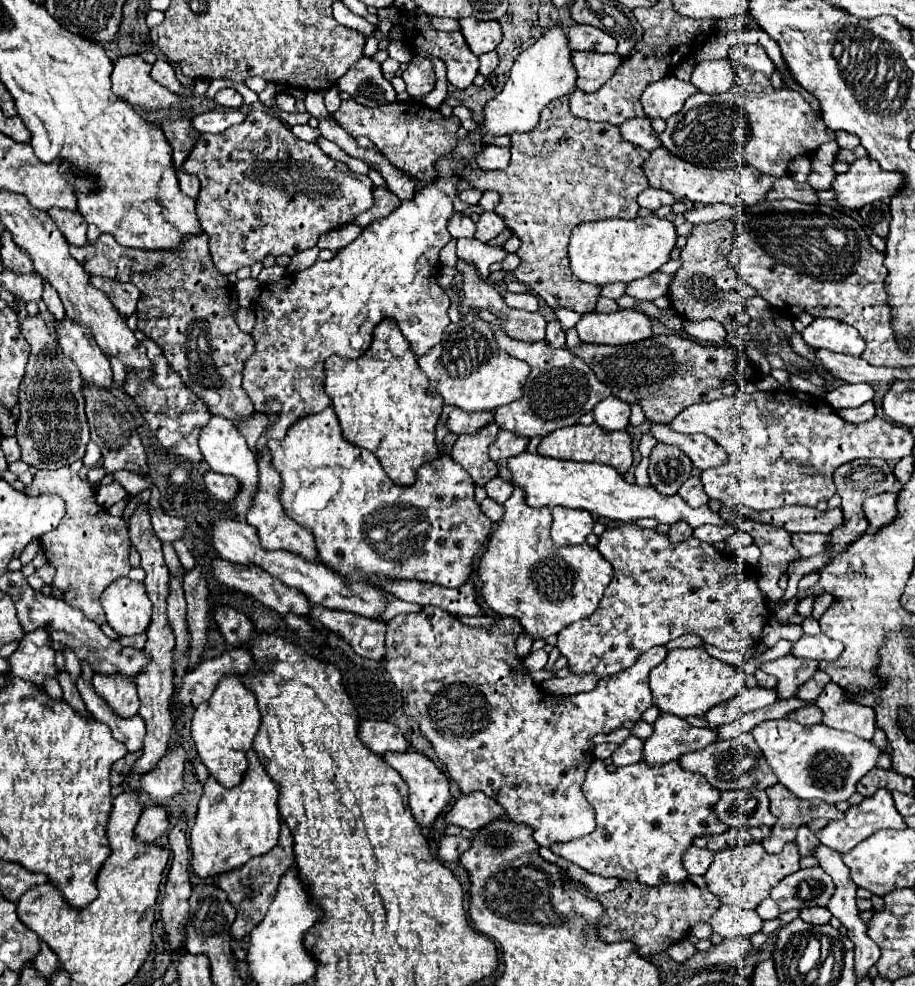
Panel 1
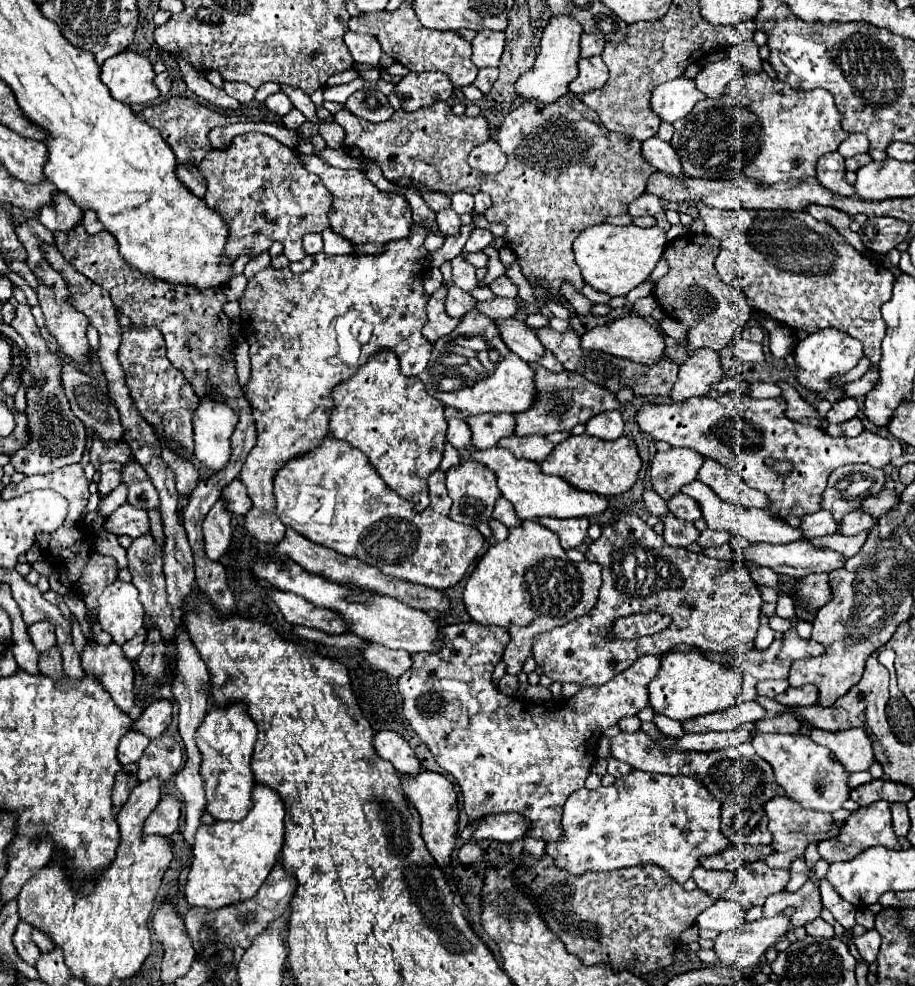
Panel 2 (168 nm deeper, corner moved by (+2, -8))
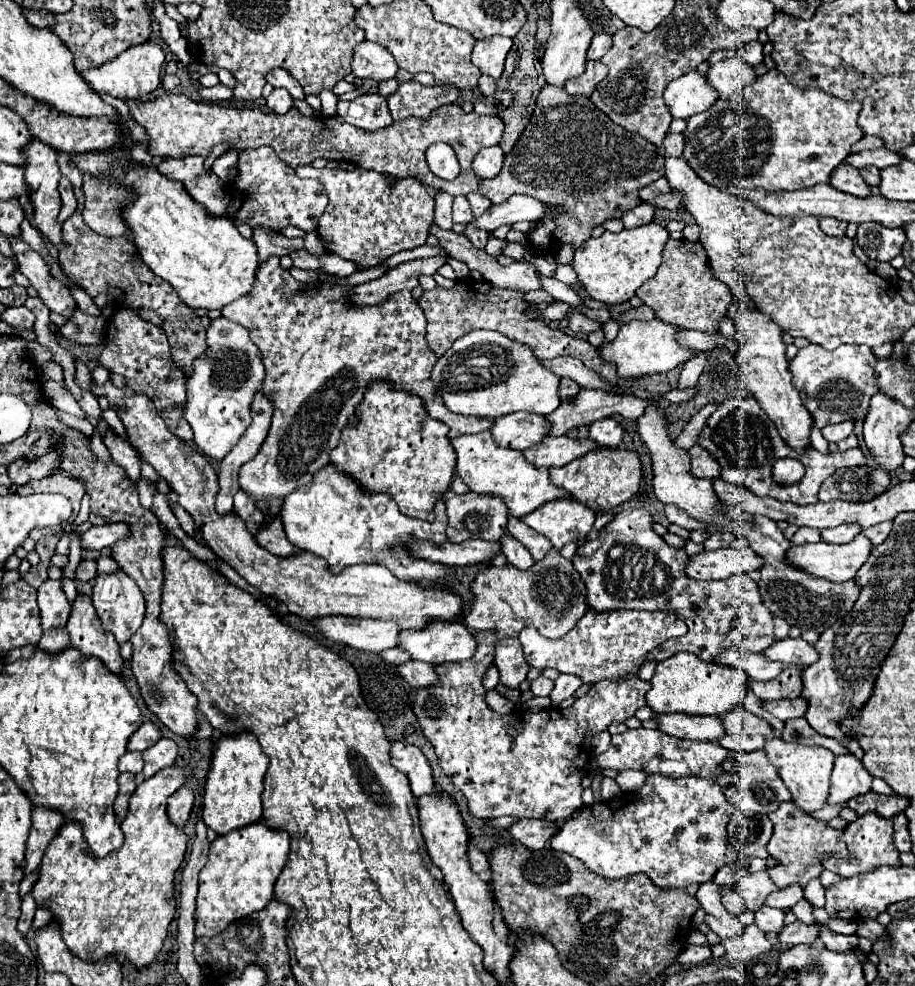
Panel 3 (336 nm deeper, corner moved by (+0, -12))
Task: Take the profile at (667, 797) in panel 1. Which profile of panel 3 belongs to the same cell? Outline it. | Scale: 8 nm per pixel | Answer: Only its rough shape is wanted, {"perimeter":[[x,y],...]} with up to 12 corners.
{"perimeter":[[649,775],[551,847],[597,875],[711,881],[737,853],[717,781]]}

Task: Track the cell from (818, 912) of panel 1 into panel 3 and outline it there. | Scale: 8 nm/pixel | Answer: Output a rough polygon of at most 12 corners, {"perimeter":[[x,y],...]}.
{"perimeter":[[819,927],[819,941],[831,951],[847,951],[859,943],[857,935],[833,933]]}

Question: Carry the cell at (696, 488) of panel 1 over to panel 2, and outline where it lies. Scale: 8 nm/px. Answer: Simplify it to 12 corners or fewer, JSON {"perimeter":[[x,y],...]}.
{"perimeter":[[675,493],[667,509],[683,521],[701,519],[699,505]]}

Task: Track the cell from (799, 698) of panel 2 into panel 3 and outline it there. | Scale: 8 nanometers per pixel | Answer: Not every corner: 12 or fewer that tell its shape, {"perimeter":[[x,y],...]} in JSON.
{"perimeter":[[769,701],[765,707],[781,721],[803,717],[809,703],[793,701]]}

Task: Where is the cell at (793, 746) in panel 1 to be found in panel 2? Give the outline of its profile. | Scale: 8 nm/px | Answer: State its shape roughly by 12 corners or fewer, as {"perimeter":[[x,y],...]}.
{"perimeter":[[757,733],[757,755],[805,809],[833,813],[849,775],[809,735]]}

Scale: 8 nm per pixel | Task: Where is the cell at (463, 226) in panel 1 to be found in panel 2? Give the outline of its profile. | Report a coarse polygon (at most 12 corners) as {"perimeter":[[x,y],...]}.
{"perimeter":[[451,209],[437,213],[441,233],[455,235],[461,229],[459,215]]}

